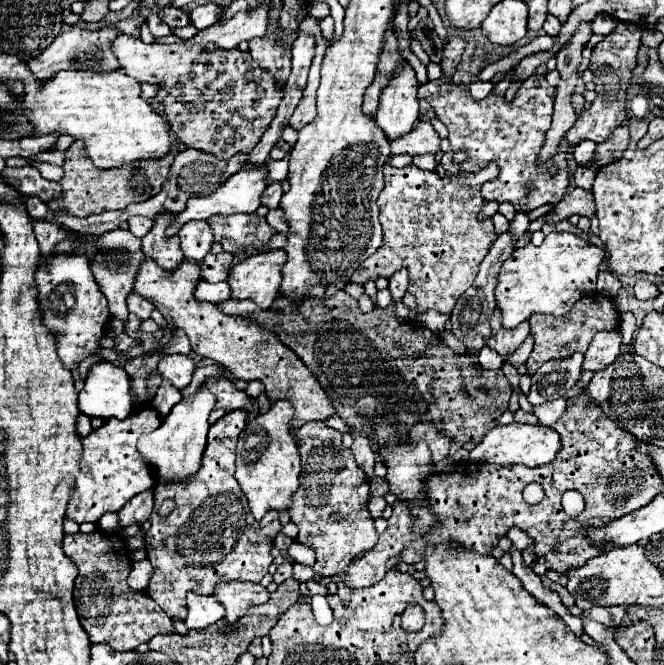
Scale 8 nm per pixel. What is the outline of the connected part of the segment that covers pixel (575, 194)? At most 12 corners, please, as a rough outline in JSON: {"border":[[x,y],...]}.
{"border":[[575,187],[565,195],[547,223],[571,215],[595,215],[591,191]]}

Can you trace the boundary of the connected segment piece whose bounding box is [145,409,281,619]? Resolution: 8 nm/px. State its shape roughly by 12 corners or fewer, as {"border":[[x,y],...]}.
{"border":[[247,411],[209,429],[203,469],[159,483],[147,595],[185,619],[185,593],[255,581],[279,513],[255,521],[235,479]]}

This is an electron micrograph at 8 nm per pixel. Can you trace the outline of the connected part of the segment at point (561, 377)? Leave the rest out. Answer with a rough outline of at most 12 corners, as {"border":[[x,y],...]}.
{"border":[[583,353],[547,361],[531,377],[529,401],[563,397],[581,379]]}

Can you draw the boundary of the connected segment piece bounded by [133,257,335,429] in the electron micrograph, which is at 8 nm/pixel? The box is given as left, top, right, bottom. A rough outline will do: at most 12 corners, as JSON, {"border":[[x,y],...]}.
{"border":[[143,257],[133,293],[195,353],[265,383],[297,409],[291,429],[335,413],[275,333],[197,301],[201,265]]}

